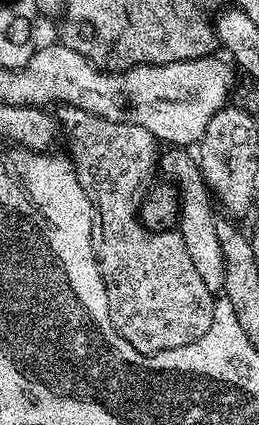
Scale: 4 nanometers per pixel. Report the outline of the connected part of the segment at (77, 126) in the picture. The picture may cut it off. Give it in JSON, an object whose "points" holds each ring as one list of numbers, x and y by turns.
{"points":[[69,104,59,105,54,115,63,135,65,132,76,147,70,153,72,169,94,201,92,249,96,252,96,264,100,267,106,286,110,322,114,330,118,330,118,334,122,334,122,338,126,338,126,342,130,342,130,346,134,346,134,350,144,356,153,356,155,352,162,350,174,350,202,338,202,334,210,330,210,322,214,322,214,293,206,286,206,282,202,282,198,270,194,270,194,262,190,262,190,253,186,251,186,242,182,242,179,231,152,232,141,224,138,215,140,197,146,185,153,179,152,171,155,173,158,168,156,137,142,126,110,122]]}

